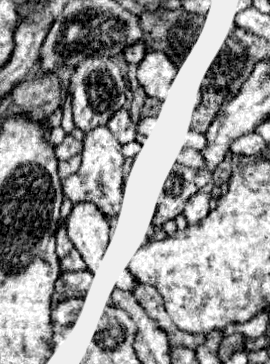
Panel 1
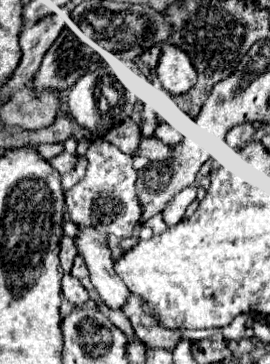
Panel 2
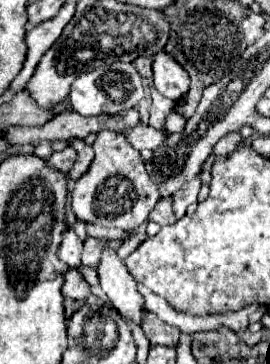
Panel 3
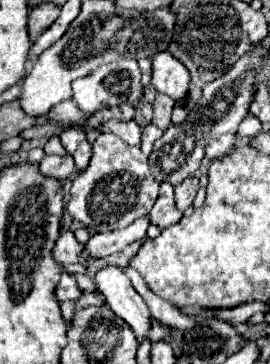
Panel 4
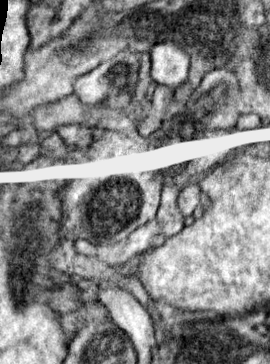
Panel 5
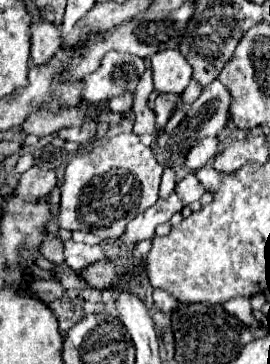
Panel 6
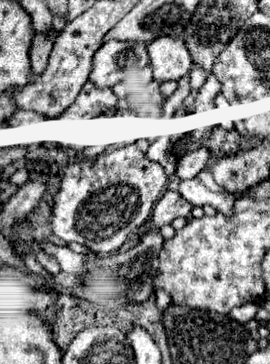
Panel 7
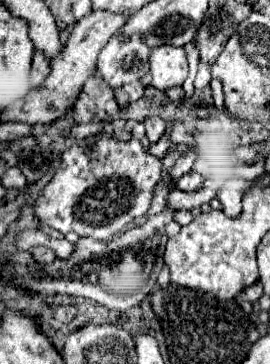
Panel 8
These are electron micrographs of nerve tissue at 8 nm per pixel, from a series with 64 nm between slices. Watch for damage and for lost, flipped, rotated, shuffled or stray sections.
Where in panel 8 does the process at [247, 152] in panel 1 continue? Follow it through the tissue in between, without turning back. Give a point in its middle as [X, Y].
[185, 163]

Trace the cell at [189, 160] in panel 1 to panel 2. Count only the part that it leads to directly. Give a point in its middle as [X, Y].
[149, 147]

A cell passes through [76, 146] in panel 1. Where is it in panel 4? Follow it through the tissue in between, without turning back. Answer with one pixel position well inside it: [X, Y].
[61, 166]

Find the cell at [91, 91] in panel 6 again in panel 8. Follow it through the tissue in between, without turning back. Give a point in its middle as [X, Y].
[124, 61]

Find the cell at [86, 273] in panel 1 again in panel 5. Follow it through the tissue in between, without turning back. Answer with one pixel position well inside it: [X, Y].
[60, 300]

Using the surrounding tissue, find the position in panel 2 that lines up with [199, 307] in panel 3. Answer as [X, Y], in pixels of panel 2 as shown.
[194, 313]

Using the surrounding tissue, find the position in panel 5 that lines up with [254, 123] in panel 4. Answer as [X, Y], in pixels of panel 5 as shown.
[253, 117]

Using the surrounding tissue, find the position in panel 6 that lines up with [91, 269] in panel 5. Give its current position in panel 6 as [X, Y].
[89, 257]

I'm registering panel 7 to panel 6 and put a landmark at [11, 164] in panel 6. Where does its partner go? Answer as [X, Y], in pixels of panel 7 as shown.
[11, 170]

